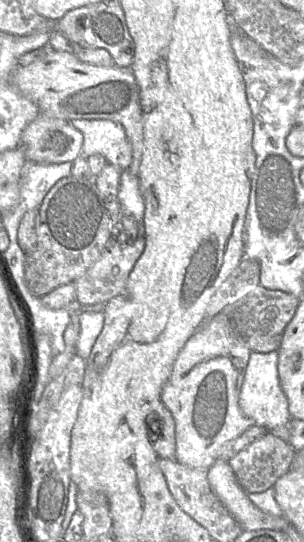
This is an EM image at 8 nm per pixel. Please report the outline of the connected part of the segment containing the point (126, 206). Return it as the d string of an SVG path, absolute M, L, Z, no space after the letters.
M128 168L123 170L121 173L118 200L122 212L126 215L131 215L137 221L137 236L144 236L145 205L140 193L138 178L136 175L132 174Z

